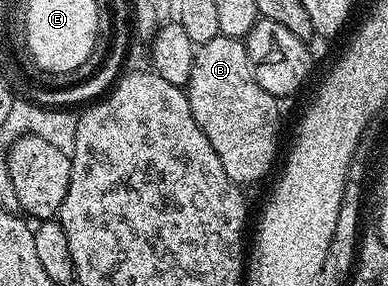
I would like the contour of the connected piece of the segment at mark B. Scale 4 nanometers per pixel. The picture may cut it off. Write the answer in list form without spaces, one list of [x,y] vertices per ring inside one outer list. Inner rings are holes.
[[[223,35],[210,39],[210,43],[196,46],[194,67],[186,86],[190,111],[202,127],[206,139],[210,139],[210,147],[218,151],[218,159],[222,159],[222,168],[226,175],[241,187],[247,187],[251,181],[260,181],[272,169],[272,160],[276,157],[276,144],[280,141],[280,105],[281,102],[270,91],[262,91],[258,87],[258,79],[254,79],[254,67],[250,63],[247,44],[238,37]]]

